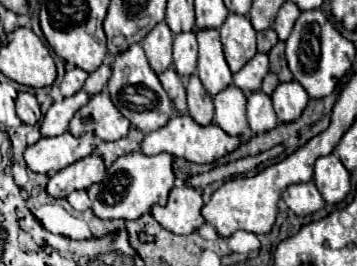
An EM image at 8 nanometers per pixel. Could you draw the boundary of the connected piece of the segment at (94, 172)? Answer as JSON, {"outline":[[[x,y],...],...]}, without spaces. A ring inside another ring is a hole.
{"outline":[[[92,154],[84,160],[72,164],[72,168],[64,168],[64,172],[56,172],[46,186],[46,192],[52,198],[66,198],[74,190],[88,190],[92,184],[98,184],[104,178],[106,166],[100,156]]]}

